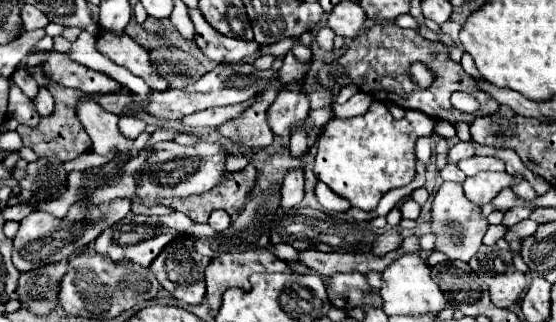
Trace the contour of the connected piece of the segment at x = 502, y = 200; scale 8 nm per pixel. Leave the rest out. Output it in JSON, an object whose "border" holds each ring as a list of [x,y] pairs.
{"border":[[[508,188],[508,190],[502,190],[496,198],[492,198],[490,204],[496,206],[496,208],[512,208],[512,206],[518,206],[518,204],[522,204],[522,202],[514,196],[512,188]]]}

